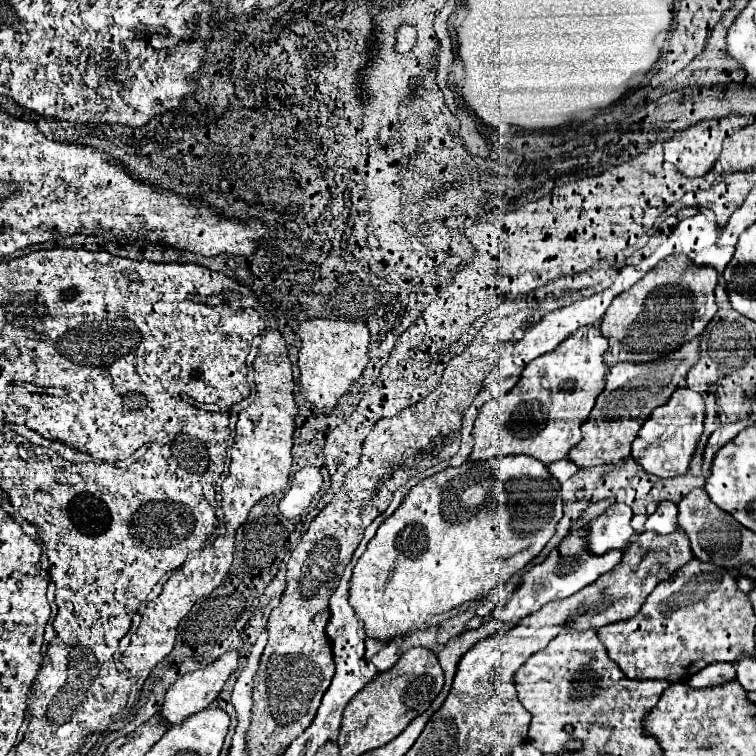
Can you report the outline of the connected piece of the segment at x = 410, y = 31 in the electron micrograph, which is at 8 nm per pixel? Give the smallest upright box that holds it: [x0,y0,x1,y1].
[396,26,416,52]

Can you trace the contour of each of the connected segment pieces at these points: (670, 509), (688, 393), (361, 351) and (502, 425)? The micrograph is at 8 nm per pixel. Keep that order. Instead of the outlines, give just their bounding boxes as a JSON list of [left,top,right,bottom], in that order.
[[646,502,678,534],[632,388,704,478],[296,320,370,410],[470,326,608,466]]

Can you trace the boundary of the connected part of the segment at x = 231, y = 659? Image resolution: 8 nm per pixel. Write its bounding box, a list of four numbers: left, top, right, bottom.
[158,650,238,726]

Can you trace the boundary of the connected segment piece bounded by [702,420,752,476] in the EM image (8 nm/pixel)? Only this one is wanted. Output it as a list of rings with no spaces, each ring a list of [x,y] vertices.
[[[738,420],[738,422],[734,422],[734,424],[728,424],[728,426],[718,428],[718,430],[710,436],[710,440],[708,440],[708,444],[706,444],[706,450],[704,450],[704,464],[702,464],[702,470],[704,470],[706,476],[708,476],[710,468],[712,468],[712,460],[714,460],[714,456],[716,456],[716,452],[718,452],[724,444],[728,444],[730,440],[734,440],[736,434],[738,434],[740,430],[744,430],[746,426],[750,426],[750,424],[752,424],[750,420]]]

